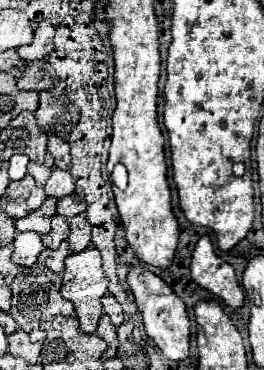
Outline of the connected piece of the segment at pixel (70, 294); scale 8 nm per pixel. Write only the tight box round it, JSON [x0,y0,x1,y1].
[61,247,109,333]

